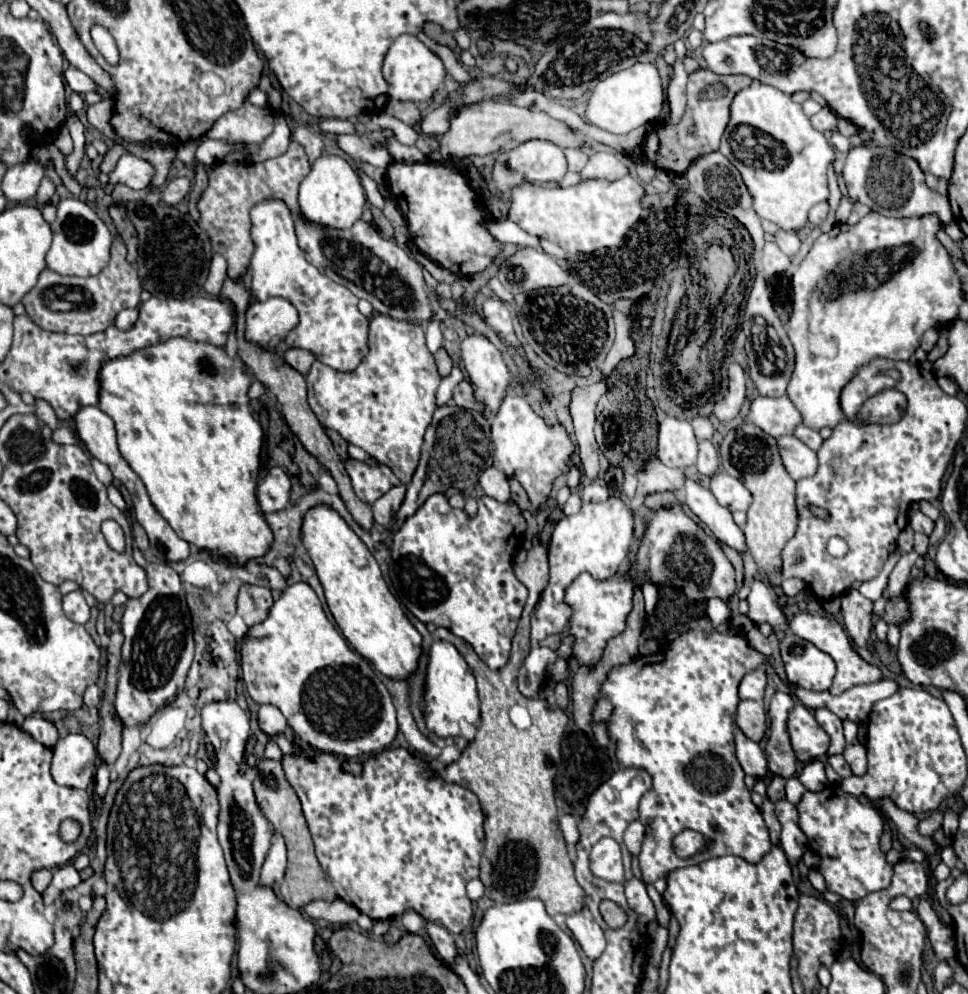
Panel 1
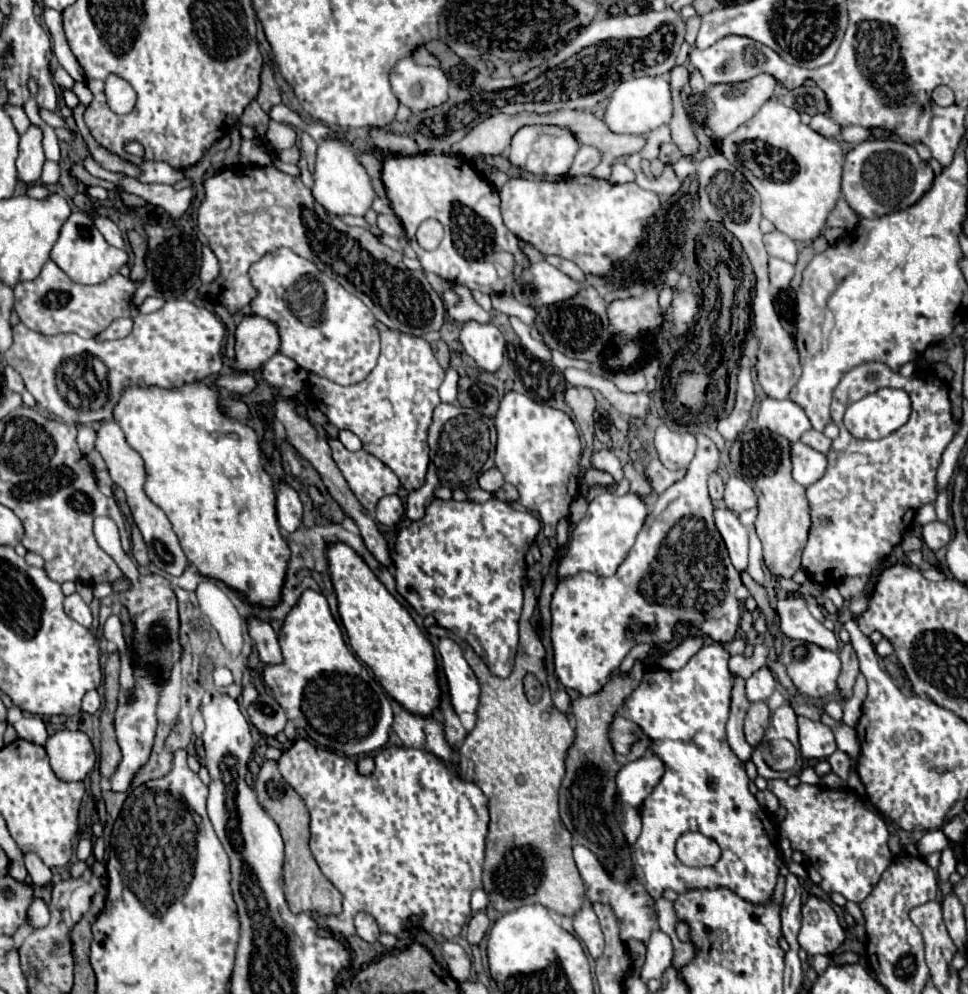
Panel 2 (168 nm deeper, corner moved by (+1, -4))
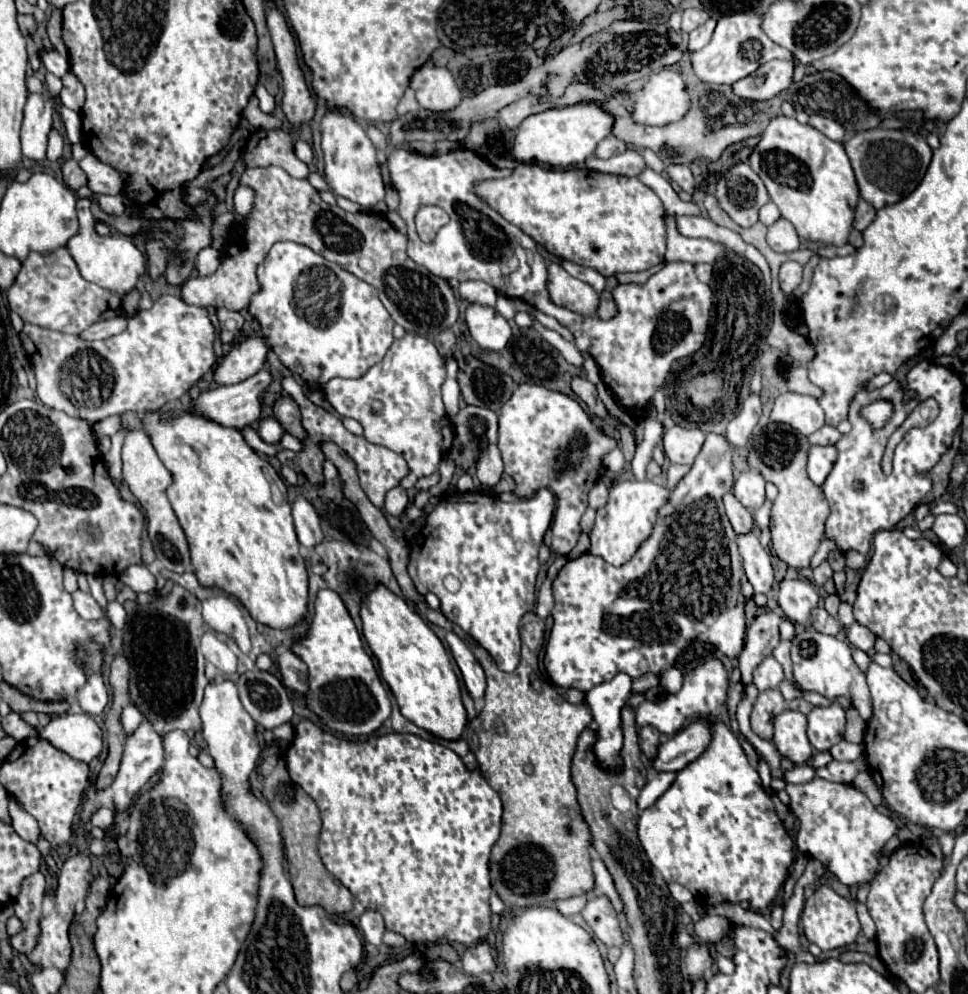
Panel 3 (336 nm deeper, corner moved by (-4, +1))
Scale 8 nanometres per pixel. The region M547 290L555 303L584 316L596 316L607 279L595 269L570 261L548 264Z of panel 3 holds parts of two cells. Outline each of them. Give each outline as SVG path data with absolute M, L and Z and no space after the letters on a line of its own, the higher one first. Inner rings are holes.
M565 260L560 264L574 279L579 279L581 282L588 283L589 286L593 287L597 294L601 294L603 290L607 289L607 279L601 273L595 271L595 269L582 267L582 265L576 265L576 263Z
M560 263L548 264L547 290L555 303L584 316L596 316L600 294L588 283L569 275Z

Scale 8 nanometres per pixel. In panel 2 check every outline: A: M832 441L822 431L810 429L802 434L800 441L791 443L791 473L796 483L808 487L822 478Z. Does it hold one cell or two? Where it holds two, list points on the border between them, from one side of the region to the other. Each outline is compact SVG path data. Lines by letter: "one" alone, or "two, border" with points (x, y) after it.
A: two, border (800, 441), (813, 448), (826, 455)

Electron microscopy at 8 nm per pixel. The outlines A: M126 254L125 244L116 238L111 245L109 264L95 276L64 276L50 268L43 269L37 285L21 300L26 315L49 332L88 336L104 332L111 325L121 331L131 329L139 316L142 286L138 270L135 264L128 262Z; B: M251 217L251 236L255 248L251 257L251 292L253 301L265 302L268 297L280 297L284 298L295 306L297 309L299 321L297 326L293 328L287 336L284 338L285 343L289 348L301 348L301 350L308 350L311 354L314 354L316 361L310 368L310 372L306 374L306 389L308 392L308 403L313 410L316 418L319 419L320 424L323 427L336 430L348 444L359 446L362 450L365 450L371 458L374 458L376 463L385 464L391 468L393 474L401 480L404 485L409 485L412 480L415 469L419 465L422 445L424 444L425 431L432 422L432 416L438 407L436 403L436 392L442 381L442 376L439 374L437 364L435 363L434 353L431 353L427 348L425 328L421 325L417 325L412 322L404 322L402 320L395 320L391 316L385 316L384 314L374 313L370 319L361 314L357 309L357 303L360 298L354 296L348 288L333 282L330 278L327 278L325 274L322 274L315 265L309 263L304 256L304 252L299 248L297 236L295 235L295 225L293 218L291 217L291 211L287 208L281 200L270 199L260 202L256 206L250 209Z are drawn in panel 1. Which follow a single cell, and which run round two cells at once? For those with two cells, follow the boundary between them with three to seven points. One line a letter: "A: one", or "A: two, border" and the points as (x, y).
A: two, border (137, 309), (123, 309), (114, 318), (114, 324)
B: two, border (369, 319), (367, 334), (368, 351), (355, 369), (341, 371), (316, 361)

